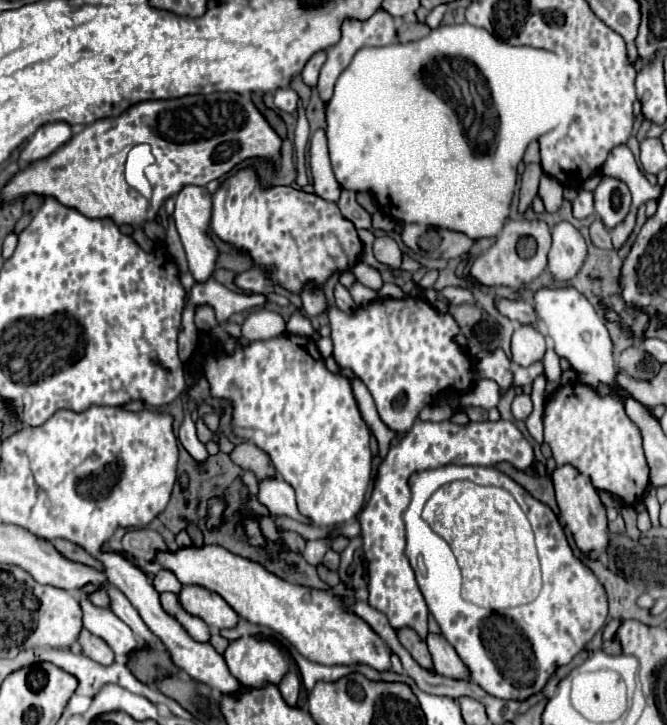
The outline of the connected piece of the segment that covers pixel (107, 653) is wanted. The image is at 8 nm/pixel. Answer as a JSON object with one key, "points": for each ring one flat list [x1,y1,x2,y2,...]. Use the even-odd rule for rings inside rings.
{"points":[[83,630,81,636,79,636,79,642,83,646,83,654,89,656,91,660,103,664,103,666,109,666,113,660,115,660,115,654,113,650,107,646,105,640,101,640,99,636,91,634,89,630]]}

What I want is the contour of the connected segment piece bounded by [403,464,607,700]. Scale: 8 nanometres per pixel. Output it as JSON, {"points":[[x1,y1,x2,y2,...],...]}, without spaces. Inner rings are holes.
{"points":[[449,464,437,470,427,470,427,472,419,472,411,478,411,504,409,508,403,512,403,520,405,520,405,528,407,528,407,556,411,560,411,566,417,574,417,582,419,588,425,596,425,602,429,606,429,612,433,614,433,618,437,620,437,624,441,626,441,632,445,636,445,640,459,652,461,660,467,664,467,668,471,670,471,680,475,684,479,684,487,694,501,698,501,700,525,700,533,694,539,694,549,676,559,668,571,662,571,658,583,650,583,646,595,636,595,632,599,628,603,628,605,618,607,618,607,596,603,586,599,584,599,580,595,578,595,574,573,556,573,550,567,544,567,538,563,534,563,528,557,520,557,516,551,512,549,506,545,506,543,502,535,500,527,490,523,490,515,480,511,480,507,474,499,472,497,468,485,468,485,466,457,466,457,464],[455,480,471,480,477,484,491,484,491,486,499,486,499,488,507,488,513,498,519,502,519,506,523,508,523,512,527,514,533,532,535,532,535,542,537,542,537,552,539,552,539,560,541,560,541,570,543,570,543,588,539,592,539,596,525,606,517,606,517,608,509,608,505,614,505,624,493,624,491,622,491,614,493,610,487,608,479,608,467,600,463,600,461,596,461,572,457,566,457,560,449,548,449,544,431,530,431,526,421,518,421,510,425,506,425,502,431,498,431,494,441,488,443,484,455,482],[417,558,423,558,425,564,425,572,419,570,417,566]]}

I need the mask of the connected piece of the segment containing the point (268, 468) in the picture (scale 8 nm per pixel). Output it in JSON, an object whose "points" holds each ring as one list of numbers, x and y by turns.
{"points":[[241,442,241,444,237,444,229,456,241,468,253,470,259,480,275,474,273,466,269,462,269,456,261,448,257,448,253,442]]}

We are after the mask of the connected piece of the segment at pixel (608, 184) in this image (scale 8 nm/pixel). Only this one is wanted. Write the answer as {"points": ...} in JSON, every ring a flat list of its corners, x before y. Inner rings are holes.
{"points":[[603,176,603,182,595,188,595,212,607,230,613,230,631,210,631,192,617,178]]}

